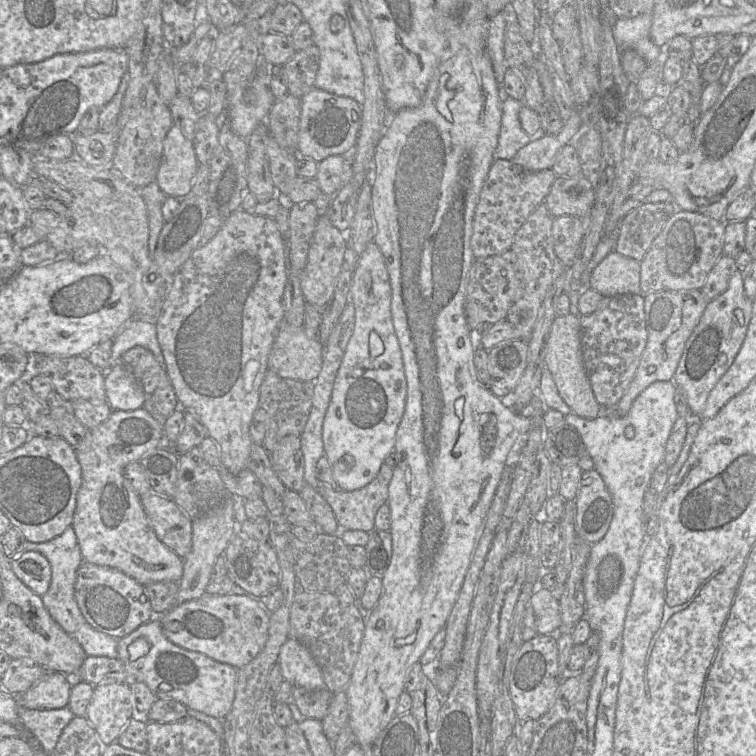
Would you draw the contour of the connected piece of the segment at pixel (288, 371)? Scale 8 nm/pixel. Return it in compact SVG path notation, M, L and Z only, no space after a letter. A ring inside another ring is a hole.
M282 321L268 358L268 369L272 369L280 378L299 381L315 381L323 363L324 346L318 337L309 337L304 324L295 327Z

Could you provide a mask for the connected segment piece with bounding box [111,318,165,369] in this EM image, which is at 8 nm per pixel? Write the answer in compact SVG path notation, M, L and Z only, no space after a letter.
M132 318L113 338L111 364L120 362L124 353L135 346L150 350L165 369L165 359L157 340L156 325Z

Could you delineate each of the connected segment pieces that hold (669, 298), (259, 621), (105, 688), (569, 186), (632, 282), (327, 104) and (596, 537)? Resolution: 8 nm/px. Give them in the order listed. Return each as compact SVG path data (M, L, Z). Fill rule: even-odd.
M701 289L658 291L644 296L647 343L629 387L614 407L617 415L626 416L633 401L653 382L673 381L686 341L698 325L709 301ZM649 366L656 367L651 374L648 372Z
M209 595L173 606L160 616L168 640L187 650L200 652L236 669L254 659L268 639L270 613L263 604L243 595Z
M101 683L94 693L86 717L103 746L117 742L123 729L135 715L131 687L119 683Z
M584 176L556 177L544 200L553 218L575 216L587 218L594 201L595 189Z
M612 251L590 272L587 287L604 297L641 294L640 262Z
M315 87L300 99L301 114L297 148L299 157L320 163L332 155L349 155L354 150L361 127L362 106L349 97L337 96Z
M595 469L582 473L574 509L578 538L589 544L599 542L609 529L614 508L612 496Z

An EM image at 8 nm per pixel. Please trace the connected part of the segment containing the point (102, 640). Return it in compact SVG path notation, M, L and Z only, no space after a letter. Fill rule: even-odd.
M69 526L61 535L50 541L30 542L26 540L24 545L25 551L40 552L51 566L51 582L48 590L42 596L42 602L50 616L81 645L87 656L117 658L117 644L120 638L94 629L83 617L75 600L74 588L77 571L83 562L83 558L72 526Z

